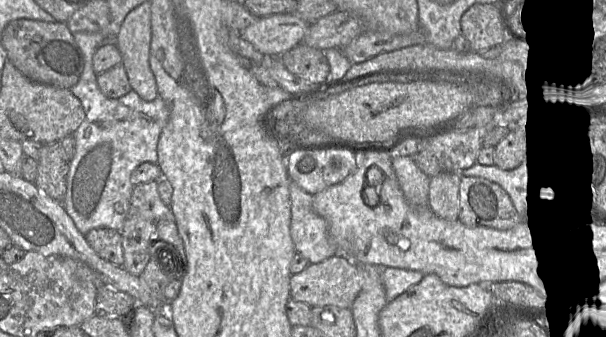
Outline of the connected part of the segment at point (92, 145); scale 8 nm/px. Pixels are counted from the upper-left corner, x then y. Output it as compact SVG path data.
M76 32L73 35L83 56L83 71L77 84L70 90L81 101L85 119L72 134L76 142L76 151L70 161L67 192L62 204L78 230L84 235L96 228L110 228L120 232L130 209L134 188L131 174L142 163L157 164L157 145L161 132L168 122L170 109L161 97L158 96L154 101L147 102L133 89L117 99L105 96L98 87L97 74L93 70L92 61L96 49L106 41L105 36L99 32Z

